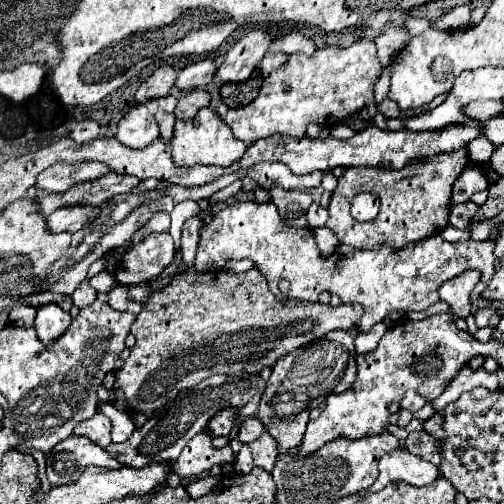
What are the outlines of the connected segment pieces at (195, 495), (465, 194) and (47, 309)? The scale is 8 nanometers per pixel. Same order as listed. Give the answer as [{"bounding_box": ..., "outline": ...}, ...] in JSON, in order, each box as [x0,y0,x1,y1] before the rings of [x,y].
[{"bounding_box":[186,475,218,499],"outline":[[[208,475],[208,477],[202,477],[202,479],[194,479],[194,481],[186,487],[186,491],[188,491],[188,495],[190,495],[192,499],[200,499],[200,497],[208,495],[208,493],[214,489],[216,483],[218,483],[218,477]]]},{"bounding_box":[452,169,488,205],"outline":[[[464,169],[452,187],[452,205],[470,201],[472,193],[488,187],[488,181],[480,169]]]},{"bounding_box":[34,303,70,343],"outline":[[[48,303],[40,305],[36,309],[36,319],[34,319],[34,329],[40,337],[42,343],[50,343],[58,339],[70,325],[70,313],[66,313],[60,305]]]}]

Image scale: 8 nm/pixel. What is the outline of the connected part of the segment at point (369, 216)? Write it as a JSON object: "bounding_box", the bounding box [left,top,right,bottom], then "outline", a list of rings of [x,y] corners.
{"bounding_box":[350,193,380,222],"outline":[[[360,193],[354,197],[350,205],[351,215],[356,220],[364,220],[364,222],[373,221],[380,208],[380,201],[376,199],[376,195],[372,193]]]}

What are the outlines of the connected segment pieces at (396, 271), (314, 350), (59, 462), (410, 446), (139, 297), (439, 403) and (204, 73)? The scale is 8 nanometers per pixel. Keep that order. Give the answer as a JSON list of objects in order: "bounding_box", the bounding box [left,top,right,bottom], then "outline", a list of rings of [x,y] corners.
[{"bounding_box":[196,201,494,333],"outline":[[[240,201],[234,205],[224,207],[222,211],[214,213],[210,221],[204,223],[200,229],[200,243],[198,243],[198,257],[196,257],[196,271],[210,271],[210,269],[222,269],[226,261],[230,259],[250,259],[256,264],[267,280],[268,288],[279,299],[282,293],[278,284],[280,279],[290,281],[290,293],[288,297],[292,301],[304,301],[304,303],[316,303],[320,293],[328,289],[328,293],[338,295],[342,303],[360,303],[364,309],[360,323],[356,325],[358,333],[370,331],[372,325],[380,323],[388,313],[392,311],[422,311],[436,303],[436,289],[454,279],[456,275],[476,269],[480,271],[480,281],[490,283],[494,269],[494,241],[466,241],[466,243],[448,243],[440,235],[430,235],[428,239],[420,239],[420,243],[410,243],[404,249],[382,249],[382,251],[364,251],[350,247],[348,253],[332,253],[324,257],[316,245],[314,233],[308,229],[294,229],[286,225],[278,213],[278,207],[268,203],[254,203],[254,201]]]},{"bounding_box":[256,331,356,455],"outline":[[[330,331],[328,335],[284,355],[272,369],[270,381],[266,385],[256,415],[258,419],[260,417],[264,419],[266,431],[276,439],[278,455],[298,447],[302,443],[310,411],[318,407],[330,393],[334,393],[336,387],[338,393],[348,391],[354,379],[356,379],[356,349],[354,349],[354,337],[348,331]]]},{"bounding_box":[46,435,121,485],"outline":[[[70,435],[68,439],[60,441],[50,453],[46,453],[46,475],[50,485],[66,485],[76,481],[88,465],[108,469],[121,467],[102,447],[96,447],[90,439],[76,435]]]},{"bounding_box":[406,431,442,465],"outline":[[[414,431],[408,435],[406,439],[406,449],[412,451],[412,455],[422,457],[424,461],[430,461],[434,465],[442,463],[442,455],[440,455],[440,441],[436,437],[432,437],[426,431]]]},{"bounding_box":[128,285,152,303],"outline":[[[132,285],[128,287],[128,299],[134,303],[148,303],[148,295],[152,295],[152,289],[148,285]]]},{"bounding_box":[432,367,500,411],"outline":[[[464,367],[458,371],[458,375],[452,379],[452,383],[446,387],[446,391],[432,401],[432,405],[436,407],[436,411],[442,411],[448,403],[456,401],[464,391],[470,391],[474,387],[484,387],[488,391],[496,391],[496,389],[500,389],[500,383],[498,383],[498,377],[486,373],[484,367],[480,367],[480,369]]]},{"bounding_box":[176,59,216,91],"outline":[[[212,59],[192,63],[180,71],[180,75],[176,79],[176,89],[180,89],[180,91],[206,89],[212,83],[214,71],[216,71],[216,63]]]}]

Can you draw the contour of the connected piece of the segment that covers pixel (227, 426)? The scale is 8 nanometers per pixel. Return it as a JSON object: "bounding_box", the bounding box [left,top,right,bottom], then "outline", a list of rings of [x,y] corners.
{"bounding_box":[208,407,240,435],"outline":[[[226,407],[226,409],[218,411],[212,417],[212,421],[208,423],[208,433],[210,435],[228,435],[234,421],[238,419],[238,413],[240,413],[240,409],[236,409],[236,407]]]}

